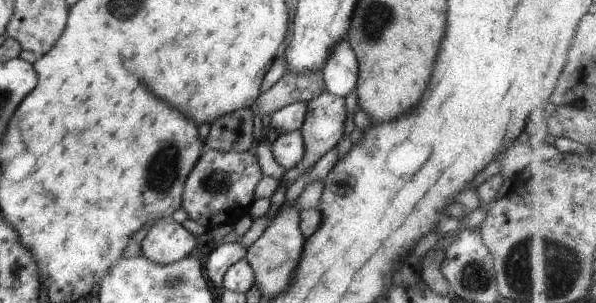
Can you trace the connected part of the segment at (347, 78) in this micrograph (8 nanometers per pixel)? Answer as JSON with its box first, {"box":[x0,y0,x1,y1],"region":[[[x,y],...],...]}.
{"box":[321,36,357,98],"region":[[[345,36],[333,46],[321,73],[326,93],[344,98],[355,88],[357,60]]]}

